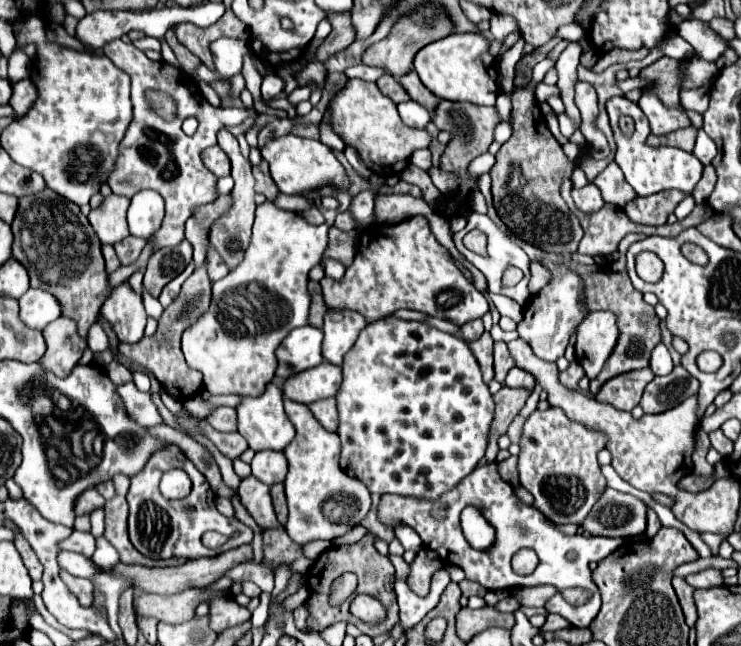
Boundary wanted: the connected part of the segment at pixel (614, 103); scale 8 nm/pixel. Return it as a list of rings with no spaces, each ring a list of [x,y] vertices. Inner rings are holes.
[[[610,98],[606,102],[606,110],[608,110],[608,116],[610,116],[610,124],[612,124],[612,130],[614,130],[614,138],[616,138],[616,164],[622,168],[628,184],[636,190],[638,196],[650,196],[650,194],[656,194],[656,192],[662,192],[662,190],[682,190],[682,192],[692,192],[694,186],[698,184],[700,176],[702,176],[702,164],[700,160],[690,154],[690,152],[684,152],[680,148],[672,148],[672,146],[648,146],[646,144],[646,138],[650,134],[650,126],[648,126],[648,118],[644,116],[644,112],[640,110],[638,104],[630,102],[628,98]],[[620,116],[630,116],[634,120],[634,132],[632,134],[624,134],[622,128],[618,126],[618,120]]]

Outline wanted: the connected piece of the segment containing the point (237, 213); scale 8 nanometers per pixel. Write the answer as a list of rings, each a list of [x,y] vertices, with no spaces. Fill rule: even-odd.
[[[224,128],[222,132],[218,132],[218,146],[228,154],[230,162],[232,162],[232,178],[234,178],[234,190],[232,190],[232,204],[226,210],[224,216],[220,216],[214,226],[210,228],[210,244],[216,252],[220,252],[220,256],[228,262],[228,264],[238,264],[244,256],[244,250],[250,244],[250,234],[252,234],[252,222],[254,222],[254,176],[252,176],[252,164],[242,158],[240,150],[238,150],[238,140]]]

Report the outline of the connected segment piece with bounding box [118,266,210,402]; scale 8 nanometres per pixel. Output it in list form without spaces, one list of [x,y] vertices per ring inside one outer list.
[[[200,266],[192,272],[192,276],[182,284],[182,292],[180,296],[164,310],[162,318],[158,320],[158,330],[152,338],[142,338],[136,344],[120,344],[118,350],[124,358],[128,358],[132,364],[146,368],[150,372],[154,372],[154,376],[158,378],[158,382],[162,384],[162,388],[174,396],[180,402],[186,402],[188,398],[200,394],[200,388],[204,386],[202,374],[198,370],[192,370],[186,360],[184,354],[180,350],[180,336],[186,328],[190,328],[192,324],[198,322],[198,318],[202,316],[202,312],[206,312],[206,308],[210,306],[210,278],[206,272],[206,266]]]

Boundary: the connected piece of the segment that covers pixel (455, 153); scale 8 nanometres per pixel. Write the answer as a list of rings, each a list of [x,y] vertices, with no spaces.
[[[442,100],[436,108],[436,116],[434,116],[434,124],[440,130],[448,130],[452,132],[452,140],[448,142],[444,154],[442,154],[442,170],[450,170],[450,172],[458,172],[460,174],[460,184],[468,182],[468,174],[466,168],[468,164],[484,154],[488,150],[488,146],[492,144],[492,132],[498,124],[498,116],[496,116],[496,108],[486,108],[486,106],[476,106],[470,102],[450,102],[450,100]]]

